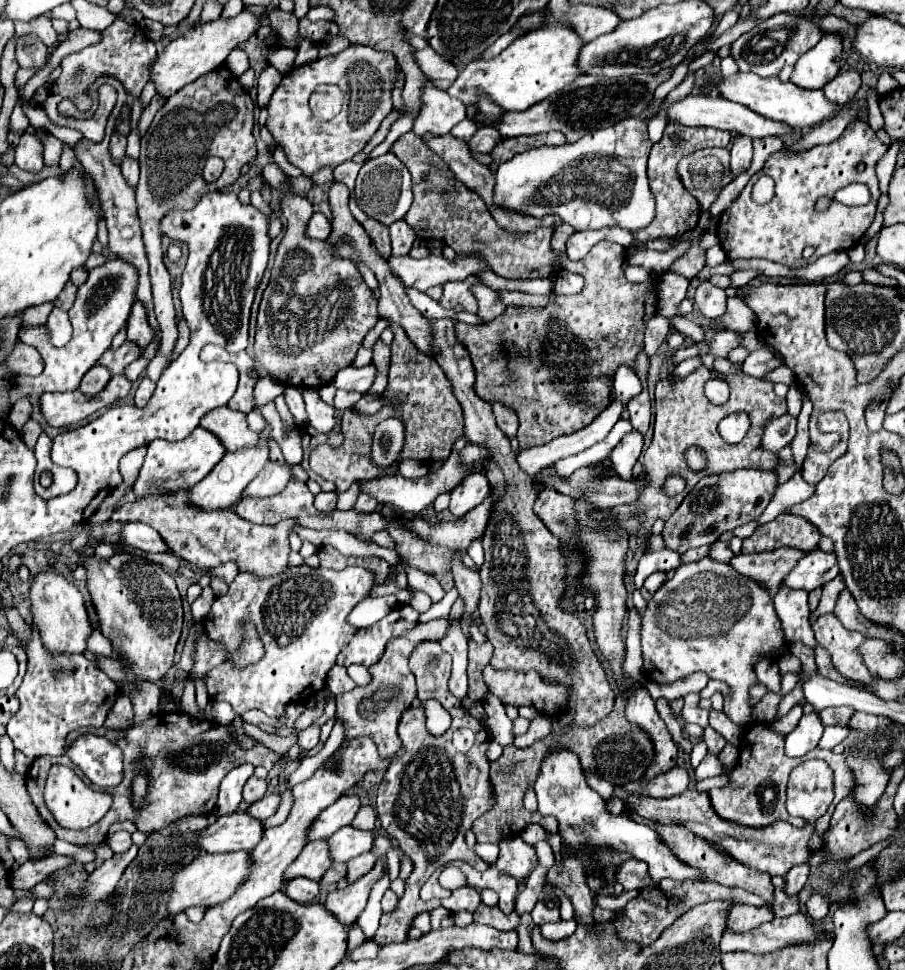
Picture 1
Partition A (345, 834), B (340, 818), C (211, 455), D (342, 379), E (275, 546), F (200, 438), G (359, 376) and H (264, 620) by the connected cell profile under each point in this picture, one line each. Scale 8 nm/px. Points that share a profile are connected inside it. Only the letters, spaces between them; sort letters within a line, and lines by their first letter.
A
B
C F
D G
E
H

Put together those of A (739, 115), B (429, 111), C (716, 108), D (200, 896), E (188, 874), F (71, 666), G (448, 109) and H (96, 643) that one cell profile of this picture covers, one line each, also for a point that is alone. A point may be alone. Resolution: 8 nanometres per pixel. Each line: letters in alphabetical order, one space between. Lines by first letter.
A C
B G
D E
F
H

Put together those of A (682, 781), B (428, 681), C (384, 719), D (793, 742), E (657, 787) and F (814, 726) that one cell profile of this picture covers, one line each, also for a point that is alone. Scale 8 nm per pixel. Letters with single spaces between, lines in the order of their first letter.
A E
B
C
D F

